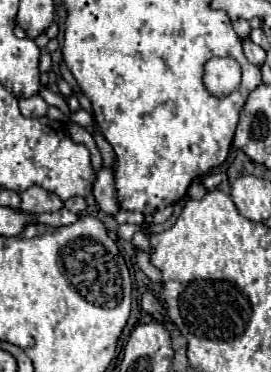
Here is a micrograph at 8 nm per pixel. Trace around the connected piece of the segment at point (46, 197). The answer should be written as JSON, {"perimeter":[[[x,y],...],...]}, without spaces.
{"perimeter":[[[29,187],[27,191],[21,193],[21,209],[33,215],[39,213],[51,213],[51,211],[59,211],[63,207],[63,201],[51,193],[45,191],[43,187]]]}

